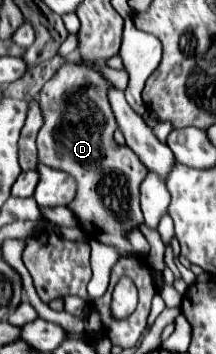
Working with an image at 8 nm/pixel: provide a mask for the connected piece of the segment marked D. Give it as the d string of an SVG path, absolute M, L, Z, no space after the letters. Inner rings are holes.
M65 61L39 93L45 123L37 135L37 149L41 165L63 169L75 179L77 193L67 209L73 211L85 235L115 247L119 257L131 257L135 251L127 233L143 223L139 185L147 167L129 147L115 143L113 131L117 129L117 121L107 101L107 89L109 81L101 73L89 69L85 61Z

